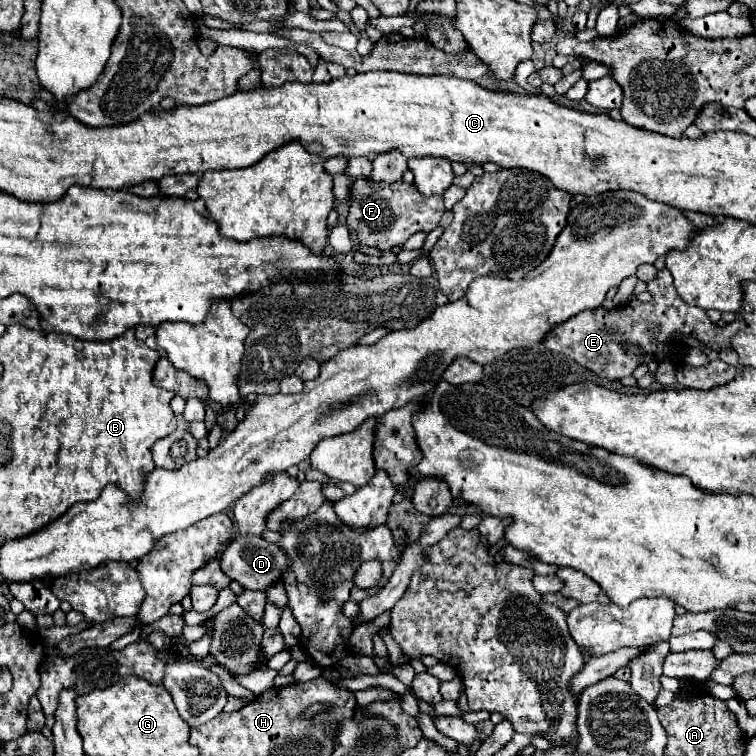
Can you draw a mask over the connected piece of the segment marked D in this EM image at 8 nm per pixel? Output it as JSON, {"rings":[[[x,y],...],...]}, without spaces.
{"rings":[[[238,535],[234,541],[230,541],[224,547],[224,551],[220,555],[220,567],[228,577],[238,581],[244,589],[268,591],[268,587],[276,585],[276,581],[282,581],[282,569],[288,567],[288,555],[280,545],[268,543],[262,537]]]}

